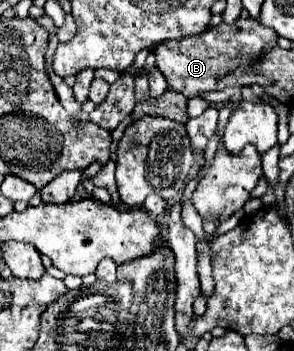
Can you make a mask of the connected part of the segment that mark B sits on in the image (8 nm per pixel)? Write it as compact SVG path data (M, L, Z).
M237 19L233 25L221 23L201 35L159 43L155 47L155 57L169 87L187 97L195 97L199 91L215 91L219 77L231 73L239 65L251 65L253 60L275 45L277 33L273 29L263 27L257 19Z

